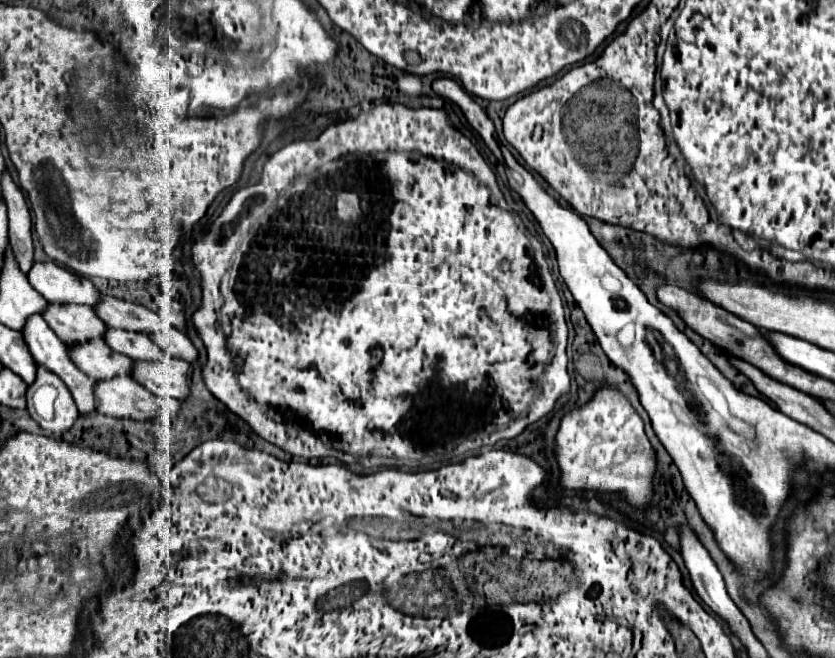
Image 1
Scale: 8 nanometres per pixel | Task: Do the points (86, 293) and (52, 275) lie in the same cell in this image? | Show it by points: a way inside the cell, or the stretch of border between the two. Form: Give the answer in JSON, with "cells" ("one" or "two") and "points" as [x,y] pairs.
{"cells":"one","points":[[54,273]]}

